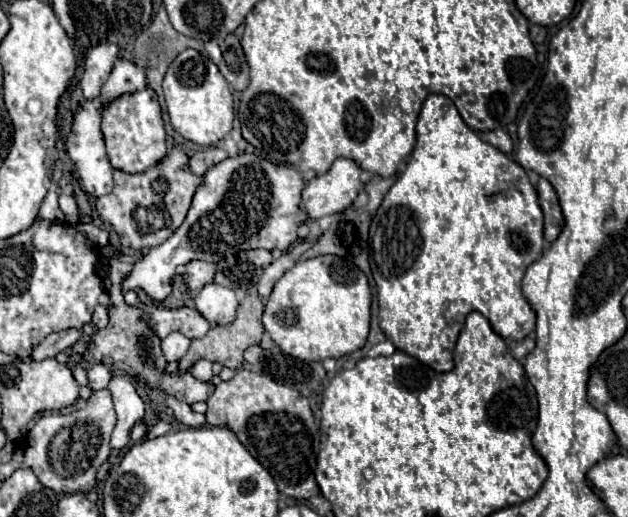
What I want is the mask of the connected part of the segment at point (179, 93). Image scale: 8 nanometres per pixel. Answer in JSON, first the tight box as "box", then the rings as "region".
{"box":[163,48,235,146],"region":[[[187,48],[169,64],[163,78],[163,94],[171,124],[185,140],[211,146],[231,132],[235,112],[229,84],[219,68],[201,52]]]}

